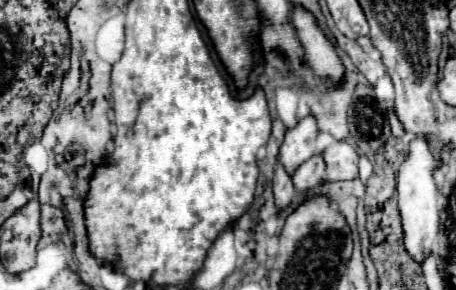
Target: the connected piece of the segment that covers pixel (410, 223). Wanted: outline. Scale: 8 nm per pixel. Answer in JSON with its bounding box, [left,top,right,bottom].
[396,136,438,262]

